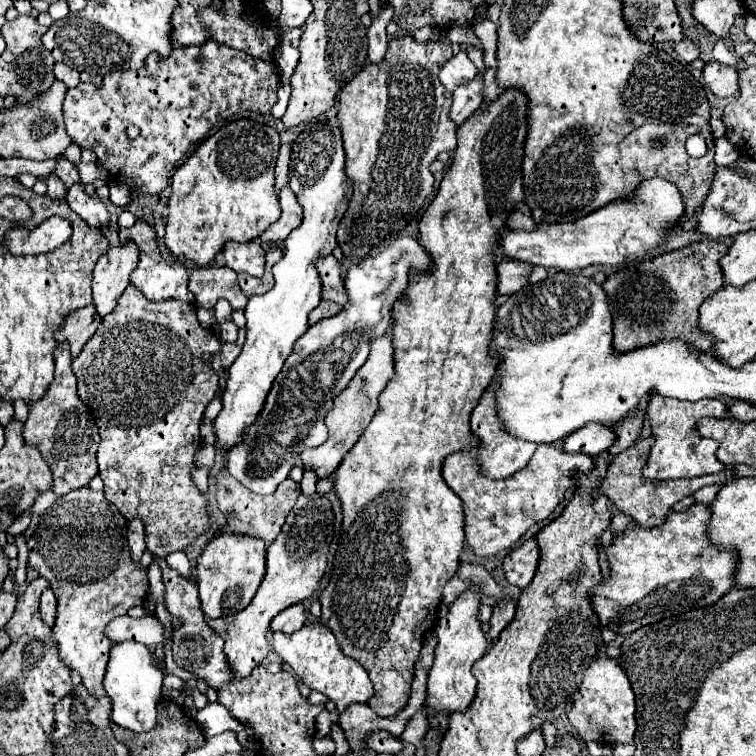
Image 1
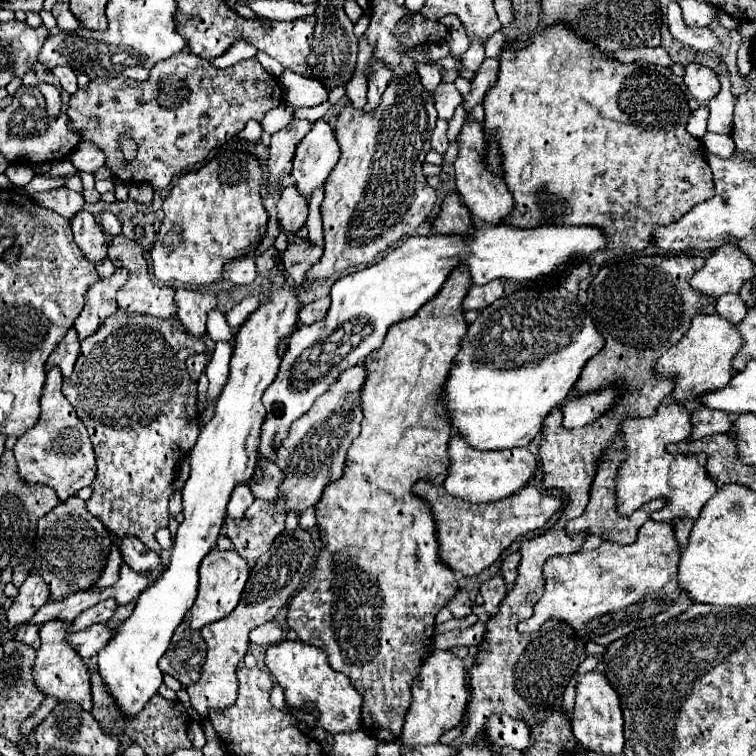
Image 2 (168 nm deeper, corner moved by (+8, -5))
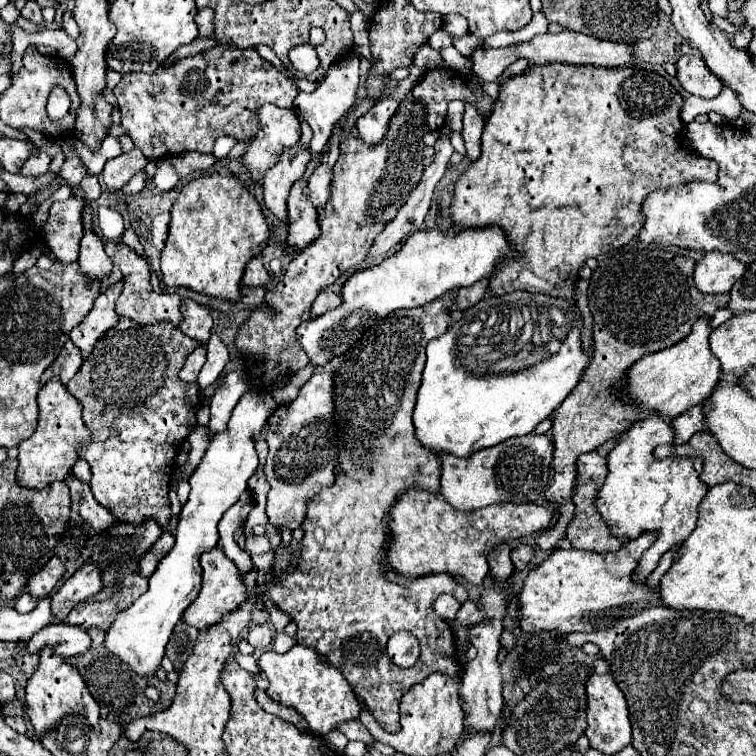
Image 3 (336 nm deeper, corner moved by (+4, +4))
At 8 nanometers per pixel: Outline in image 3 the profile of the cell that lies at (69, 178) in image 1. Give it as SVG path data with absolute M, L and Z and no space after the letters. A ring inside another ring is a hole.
M72 196L64 202L54 202L50 208L50 218L44 226L44 238L52 254L64 264L76 262L82 234L80 202L76 202Z

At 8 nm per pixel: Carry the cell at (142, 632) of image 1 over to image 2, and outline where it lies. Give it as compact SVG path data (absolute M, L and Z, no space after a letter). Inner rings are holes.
M96 623L96 625L80 631L78 635L72 635L72 645L76 645L76 651L80 653L82 659L90 659L102 647L106 647L104 643L108 643L114 633L116 633L116 629L110 629L106 623Z

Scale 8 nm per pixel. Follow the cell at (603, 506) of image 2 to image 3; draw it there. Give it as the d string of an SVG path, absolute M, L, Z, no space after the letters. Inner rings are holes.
M598 452L580 454L578 460L576 460L576 470L578 470L578 474L576 474L576 486L574 486L574 494L572 494L572 502L576 506L576 512L574 512L572 522L568 524L566 538L578 550L592 550L596 554L606 554L606 552L620 550L620 546L624 542L618 540L618 538L608 536L608 528L604 526L602 518L596 514L596 498L598 498L598 492L600 492L600 488L602 488L602 484L606 480L606 476L608 476L606 460Z

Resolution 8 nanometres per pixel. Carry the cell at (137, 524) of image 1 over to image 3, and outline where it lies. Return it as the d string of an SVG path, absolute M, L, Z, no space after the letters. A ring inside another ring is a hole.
M90 562L80 570L76 570L62 584L62 588L58 588L56 594L52 596L52 614L56 622L64 622L68 612L76 604L94 596L96 592L100 592L100 588L102 588L102 582L100 582L100 570L96 568L96 562Z

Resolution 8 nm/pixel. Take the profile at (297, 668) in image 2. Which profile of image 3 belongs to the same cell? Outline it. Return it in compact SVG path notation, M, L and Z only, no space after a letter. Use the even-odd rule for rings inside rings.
M296 644L286 654L276 654L274 650L266 650L258 662L260 670L268 680L266 694L280 702L282 706L294 708L308 722L314 734L326 736L330 730L336 730L338 724L348 720L358 720L360 706L350 688L350 684L342 678L342 672L330 664L320 664L320 656L316 650Z

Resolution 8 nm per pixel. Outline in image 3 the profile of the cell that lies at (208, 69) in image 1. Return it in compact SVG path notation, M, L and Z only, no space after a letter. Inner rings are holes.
M216 44L210 50L178 60L170 68L160 66L160 70L152 74L126 74L122 82L114 88L122 112L122 126L132 136L134 146L140 148L144 156L152 162L166 154L176 156L188 150L210 154L216 138L226 134L234 136L238 142L246 142L256 132L256 114L252 114L256 106L272 102L280 108L292 108L298 92L300 90L294 80L282 76L268 60L264 60L256 52L256 48L242 50L232 44Z

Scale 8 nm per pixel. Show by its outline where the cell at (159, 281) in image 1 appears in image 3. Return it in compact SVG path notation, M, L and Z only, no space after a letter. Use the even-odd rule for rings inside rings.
M108 242L106 244L106 254L110 256L110 260L114 262L114 266L120 268L122 276L124 276L124 286L122 286L122 294L116 300L116 312L118 316L130 318L142 326L146 324L158 324L158 322L172 322L178 324L182 314L180 314L180 296L178 294L156 294L152 292L150 286L150 266L148 260L138 256L134 250L130 250L126 244L122 242Z

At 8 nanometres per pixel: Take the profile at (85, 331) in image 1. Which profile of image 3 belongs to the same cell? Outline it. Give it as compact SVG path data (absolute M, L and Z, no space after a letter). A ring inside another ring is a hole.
M68 340L64 344L64 350L58 354L58 358L52 362L52 366L42 374L40 384L44 386L50 378L58 376L62 384L66 384L82 366L82 358L80 358L80 350L76 350L76 346Z

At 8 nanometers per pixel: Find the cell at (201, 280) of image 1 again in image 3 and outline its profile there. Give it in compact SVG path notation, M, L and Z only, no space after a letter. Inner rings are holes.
M188 298L188 300L182 300L182 316L184 320L178 324L178 330L182 330L186 336L190 336L200 344L206 344L212 328L210 310Z

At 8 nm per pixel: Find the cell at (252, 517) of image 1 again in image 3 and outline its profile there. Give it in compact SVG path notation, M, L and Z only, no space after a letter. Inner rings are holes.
M250 536L250 538L246 540L246 546L244 546L244 550L246 550L250 556L264 554L264 552L268 552L268 548L270 548L270 542L268 542L266 536Z

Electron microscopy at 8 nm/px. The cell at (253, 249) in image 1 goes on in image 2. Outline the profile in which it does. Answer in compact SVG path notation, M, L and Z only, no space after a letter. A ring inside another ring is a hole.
M238 257L224 265L224 279L234 285L250 285L256 279L256 265L252 257Z

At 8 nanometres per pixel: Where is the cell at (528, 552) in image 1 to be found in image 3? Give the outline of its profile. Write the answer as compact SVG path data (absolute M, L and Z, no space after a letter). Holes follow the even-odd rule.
M518 544L514 550L512 550L512 562L514 562L514 568L520 572L524 570L534 558L534 548L528 546L528 544Z

